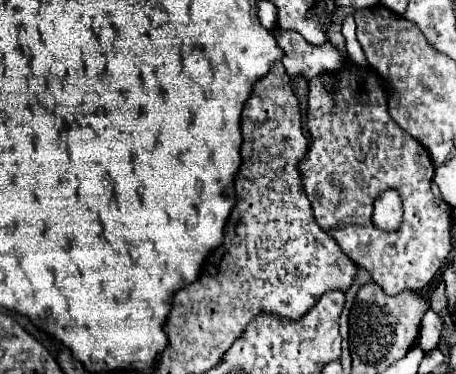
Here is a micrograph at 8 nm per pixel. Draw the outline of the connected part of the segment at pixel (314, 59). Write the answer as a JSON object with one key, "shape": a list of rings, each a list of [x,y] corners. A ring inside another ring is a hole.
{"shape":[[[275,27],[271,33],[279,47],[285,49],[283,65],[291,77],[303,77],[311,81],[321,71],[339,71],[339,63],[343,63],[343,55],[331,47],[329,39],[323,45],[313,45],[307,43],[297,31],[283,31],[281,27]]]}

